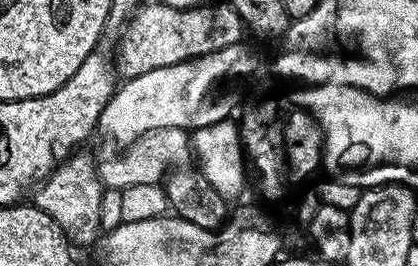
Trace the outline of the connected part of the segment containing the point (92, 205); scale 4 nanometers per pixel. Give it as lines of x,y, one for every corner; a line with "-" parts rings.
71,154
65,157
32,192
34,207
52,217
56,226
60,226
66,239
74,246
90,244
94,239
97,241
103,231
102,192
104,193
104,185
98,177
98,164
90,156
78,155

